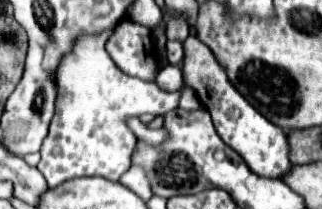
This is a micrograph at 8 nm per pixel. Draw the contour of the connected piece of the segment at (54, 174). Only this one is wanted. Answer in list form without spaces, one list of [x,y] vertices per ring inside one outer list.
[[[108,35],[78,37],[74,49],[58,65],[56,111],[38,163],[38,171],[46,177],[50,189],[74,177],[108,177],[110,181],[118,181],[130,169],[136,145],[136,137],[128,129],[126,119],[130,115],[140,117],[146,111],[168,113],[178,107],[178,91],[162,91],[156,83],[130,77],[116,67],[104,49]]]

